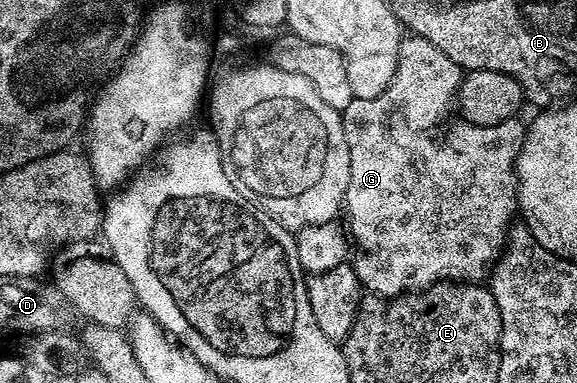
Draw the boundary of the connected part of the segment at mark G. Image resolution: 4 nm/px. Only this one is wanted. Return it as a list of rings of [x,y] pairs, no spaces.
[[[407,35],[399,42],[399,62],[397,71],[385,87],[381,95],[373,99],[354,98],[349,107],[345,107],[343,114],[343,126],[345,127],[345,139],[349,143],[349,187],[345,202],[345,217],[351,220],[350,236],[359,244],[359,254],[353,257],[353,268],[360,286],[368,294],[390,299],[400,294],[402,289],[410,289],[411,286],[427,285],[438,277],[447,276],[478,276],[487,266],[487,262],[495,255],[496,250],[506,246],[509,230],[512,228],[511,220],[517,217],[519,208],[519,179],[515,176],[515,164],[519,159],[519,153],[523,150],[525,136],[524,122],[512,119],[502,125],[474,125],[466,117],[457,112],[457,98],[459,86],[463,83],[464,70],[459,68],[445,51],[437,51],[429,39]]]

